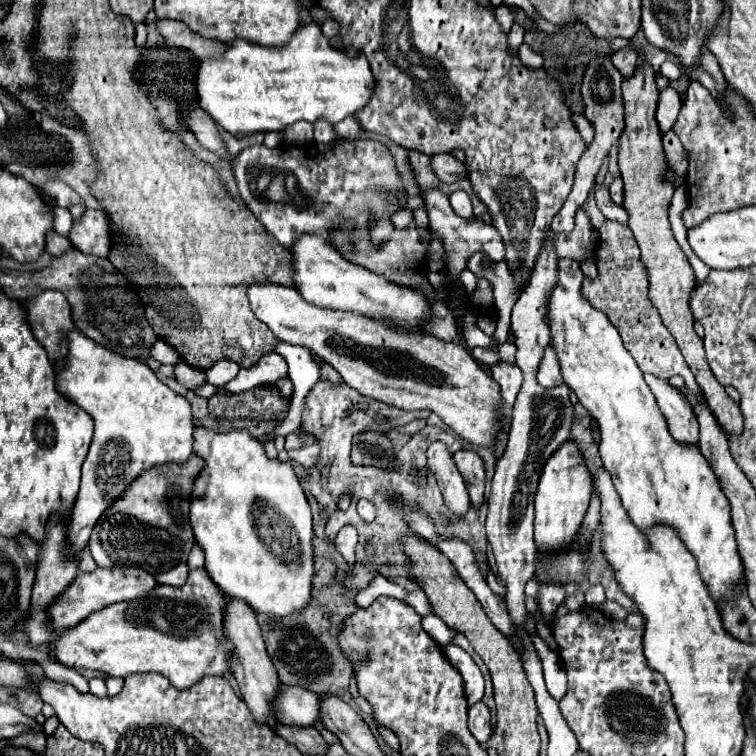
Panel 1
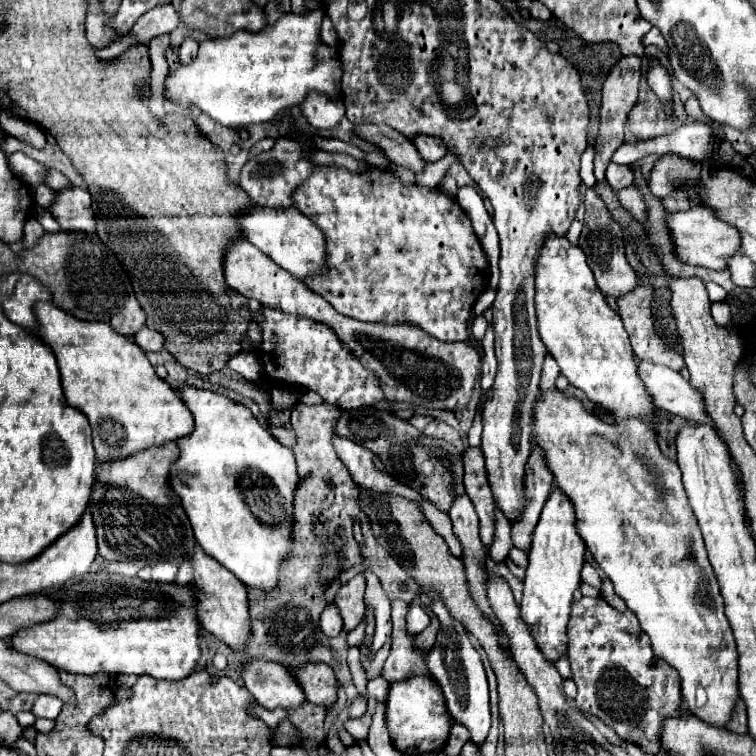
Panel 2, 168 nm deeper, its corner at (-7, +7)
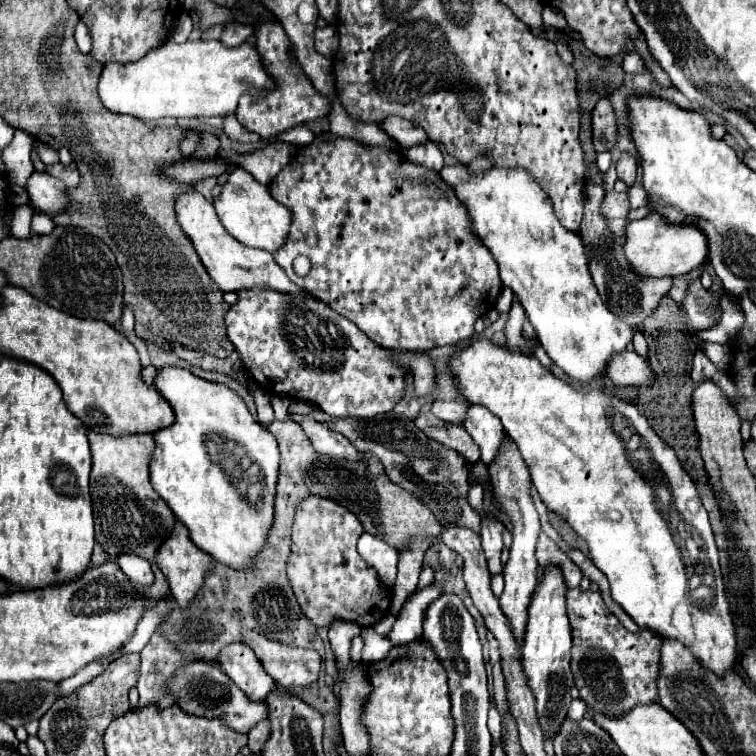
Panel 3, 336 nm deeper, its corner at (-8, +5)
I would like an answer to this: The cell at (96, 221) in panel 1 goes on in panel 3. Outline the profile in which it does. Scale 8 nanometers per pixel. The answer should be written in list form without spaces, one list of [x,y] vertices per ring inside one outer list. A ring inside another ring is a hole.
[[[34,172],[28,180],[28,196],[34,202],[34,208],[54,218],[64,212],[68,206],[68,188],[60,178],[50,176],[48,172]]]

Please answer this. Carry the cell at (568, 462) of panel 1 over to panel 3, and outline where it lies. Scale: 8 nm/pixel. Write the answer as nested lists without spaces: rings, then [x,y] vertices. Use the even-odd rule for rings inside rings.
[[[558,566],[544,568],[544,576],[540,578],[532,602],[528,606],[528,622],[522,644],[522,666],[528,676],[528,684],[536,696],[536,712],[540,724],[544,728],[544,736],[552,738],[568,712],[572,702],[570,688],[574,684],[570,672],[570,650],[572,650],[572,628],[566,616],[566,582],[564,574]]]

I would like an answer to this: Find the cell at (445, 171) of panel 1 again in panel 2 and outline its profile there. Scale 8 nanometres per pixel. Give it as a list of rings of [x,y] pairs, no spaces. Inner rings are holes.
[[[429,134],[411,136],[411,142],[415,144],[415,148],[419,150],[419,154],[423,156],[425,162],[435,162],[447,154],[447,146],[443,144],[443,140],[429,136]]]

